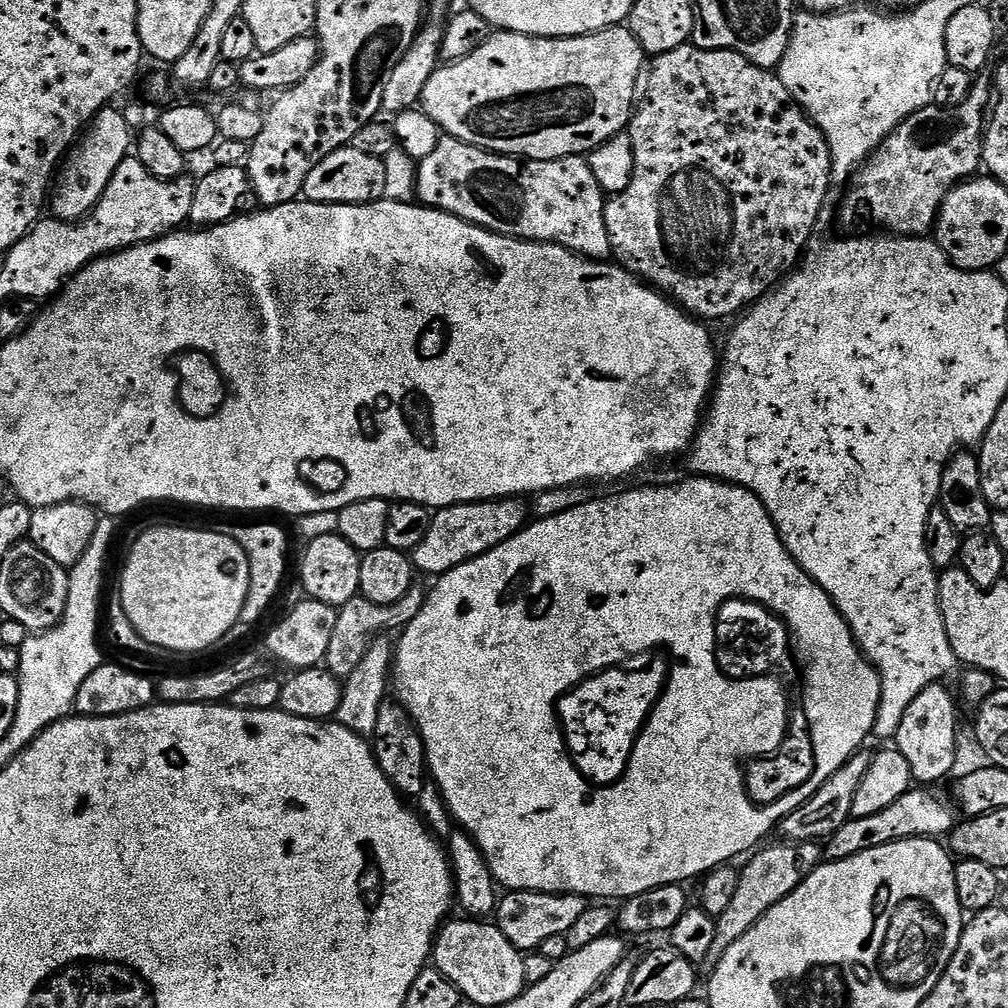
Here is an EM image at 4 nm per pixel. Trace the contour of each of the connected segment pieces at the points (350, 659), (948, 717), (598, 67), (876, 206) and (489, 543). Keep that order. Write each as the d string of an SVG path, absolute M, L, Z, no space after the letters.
M414 586L405 596L398 598L398 602L386 606L378 606L361 595L355 596L353 600L343 604L338 610L330 646L327 647L323 658L323 663L328 671L341 678L347 678L353 674L358 670L358 664L362 662L362 658L366 657L367 651L370 650L370 646L376 638L381 634L391 633L391 628L403 629L404 625L414 618L418 618L425 599L425 589Z
M941 682L926 686L910 702L910 710L894 737L894 747L910 762L912 779L920 786L936 786L956 768L956 700L946 685Z
M626 26L604 28L600 32L591 32L588 36L562 36L559 38L523 36L517 32L500 30L489 36L487 42L482 46L478 46L478 50L474 50L474 54L455 62L445 63L437 68L426 84L422 110L430 118L434 118L434 122L438 122L441 133L458 138L467 144L484 148L487 152L499 152L501 156L515 156L525 160L557 160L567 156L584 156L598 146L602 146L602 142L625 131L632 123L634 105L638 100L638 85L641 83L645 68L645 50L638 42L638 38L634 38L634 34Z
M977 75L967 100L956 108L929 106L903 120L896 131L890 133L887 140L883 140L871 161L855 173L851 181L852 189L849 190L848 197L844 200L844 209L840 212L841 218L848 224L855 220L881 220L891 235L927 237L935 229L940 207L944 205L945 198L953 188L963 181L973 179L981 171L986 113L994 100L993 88L994 80L991 75Z
M520 498L483 500L439 509L430 522L426 538L411 552L412 563L431 578L439 578L468 560L478 558L506 542L529 523L530 512Z

